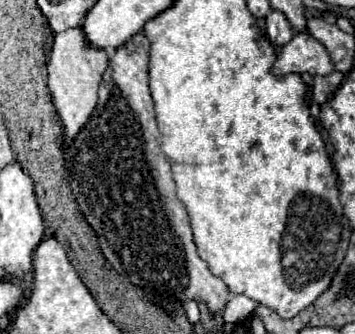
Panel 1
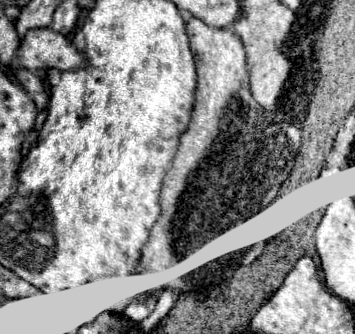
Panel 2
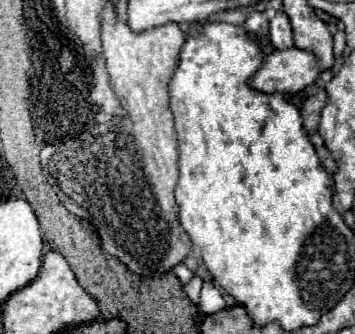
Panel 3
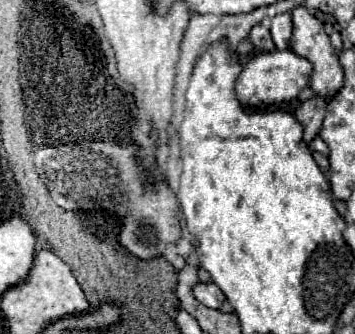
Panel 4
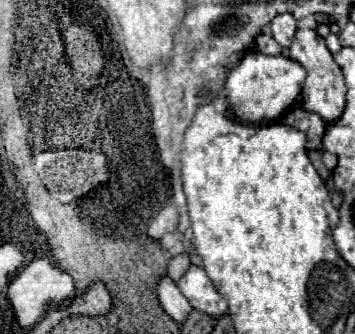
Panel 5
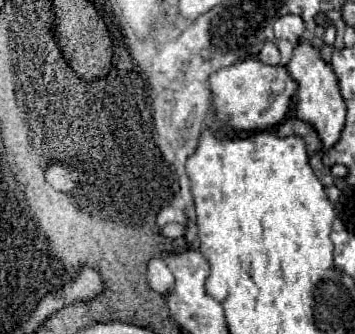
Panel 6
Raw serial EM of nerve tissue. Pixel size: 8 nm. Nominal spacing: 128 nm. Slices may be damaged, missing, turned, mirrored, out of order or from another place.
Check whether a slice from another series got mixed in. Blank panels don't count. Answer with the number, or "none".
none

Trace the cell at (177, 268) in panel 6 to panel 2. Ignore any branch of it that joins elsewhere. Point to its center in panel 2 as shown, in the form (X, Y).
(136, 312)

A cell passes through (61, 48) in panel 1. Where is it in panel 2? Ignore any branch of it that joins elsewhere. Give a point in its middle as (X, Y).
(264, 27)

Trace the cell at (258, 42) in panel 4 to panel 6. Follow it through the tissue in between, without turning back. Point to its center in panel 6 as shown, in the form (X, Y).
(270, 54)

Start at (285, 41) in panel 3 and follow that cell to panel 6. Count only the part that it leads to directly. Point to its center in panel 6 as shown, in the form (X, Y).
(291, 28)

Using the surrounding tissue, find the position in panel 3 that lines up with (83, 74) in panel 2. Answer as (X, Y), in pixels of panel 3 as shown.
(266, 93)

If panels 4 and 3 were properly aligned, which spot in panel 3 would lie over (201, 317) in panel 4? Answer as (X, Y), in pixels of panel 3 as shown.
(201, 317)

